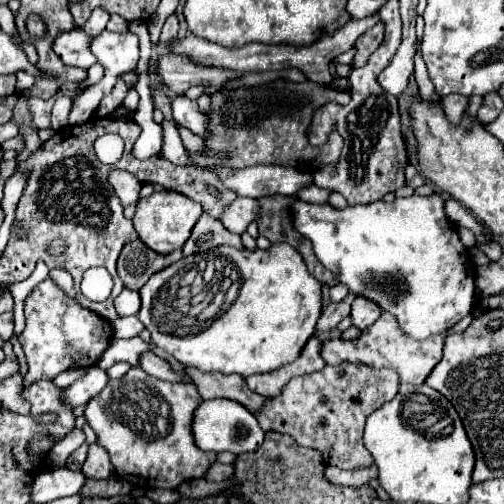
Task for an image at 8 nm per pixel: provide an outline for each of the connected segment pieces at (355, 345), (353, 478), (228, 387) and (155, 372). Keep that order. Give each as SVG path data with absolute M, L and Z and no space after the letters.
M382 312L380 318L370 328L366 328L358 340L326 340L326 342L322 342L320 356L330 366L340 364L342 360L362 362L362 364L368 364L374 368L392 366L398 370L400 382L410 382L410 384L418 386L428 378L432 368L440 362L446 336L448 336L448 332L426 338L426 340L414 340L398 326L398 320L390 312Z
M370 464L370 466L362 466L362 468L354 468L354 470L340 470L340 468L328 466L324 474L334 484L360 488L360 486L370 484L372 480L378 480L378 466Z
M186 366L184 372L190 376L192 384L198 388L202 400L212 400L212 398L228 398L236 400L242 406L246 406L250 412L258 410L266 398L256 396L256 392L250 392L246 388L244 378L238 374L220 374L220 372L200 372L194 366Z
M146 352L146 354L142 356L140 366L142 366L150 376L156 376L156 378L160 378L160 380L166 380L166 382L184 382L184 378L172 370L170 362L164 360L164 358L160 358L160 356L156 356L154 352Z

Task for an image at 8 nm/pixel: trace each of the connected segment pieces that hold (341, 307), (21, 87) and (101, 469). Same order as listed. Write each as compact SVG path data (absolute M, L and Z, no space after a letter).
M346 296L346 300L342 300L338 304L328 304L316 324L316 334L328 334L332 328L336 328L338 322L350 314L352 300L354 300L354 296Z
M19 71L16 73L17 82L15 85L15 94L18 96L22 96L24 90L29 90L35 83L35 77L26 73Z
M90 444L88 458L84 462L82 472L88 478L108 478L108 476L112 476L112 464L110 464L110 458L108 458L108 452L98 444Z

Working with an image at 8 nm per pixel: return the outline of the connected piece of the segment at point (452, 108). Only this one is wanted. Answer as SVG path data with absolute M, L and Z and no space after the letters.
M446 96L446 98L442 98L442 106L444 106L444 112L446 112L448 120L458 122L458 118L462 118L462 114L468 108L468 98L464 98L464 96Z

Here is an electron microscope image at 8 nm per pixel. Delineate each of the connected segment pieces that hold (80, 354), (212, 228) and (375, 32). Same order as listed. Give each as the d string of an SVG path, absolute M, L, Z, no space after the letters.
M52 278L40 282L26 298L24 304L26 330L18 336L28 360L28 372L24 376L24 386L38 380L54 380L60 372L68 368L88 368L96 366L102 352L112 340L112 326L108 320L100 318L96 312L82 308L74 298L70 298L62 288L54 284Z
M204 212L200 216L200 220L196 222L190 238L182 246L182 252L194 254L194 252L204 252L204 250L210 250L210 248L216 248L222 244L242 246L242 240L238 234L232 234L230 230L226 230L220 220L216 220L208 212Z
M378 22L378 24L372 26L372 28L368 28L368 30L356 40L356 44L354 44L356 56L354 56L354 60L352 60L350 66L352 66L352 68L364 66L364 64L368 62L370 54L382 44L382 36L384 36L384 24L382 24L382 22Z

